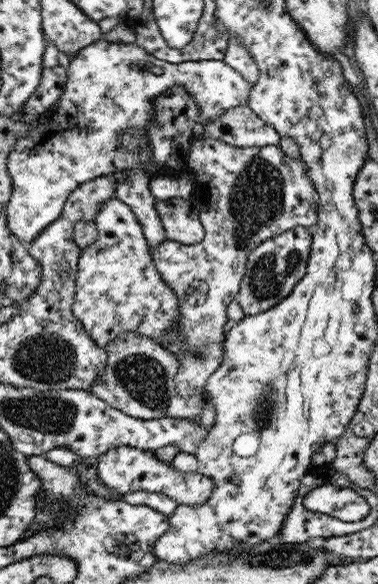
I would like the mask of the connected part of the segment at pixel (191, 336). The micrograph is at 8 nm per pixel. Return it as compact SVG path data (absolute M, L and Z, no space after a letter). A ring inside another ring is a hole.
M203 134L192 140L186 164L195 173L195 209L200 210L205 236L196 244L182 244L166 239L151 249L155 267L162 280L176 293L179 300L179 320L167 332L167 342L162 342L162 348L179 360L180 370L175 381L179 393L185 397L204 391L206 380L220 366L224 357L225 328L230 325L226 314L227 306L234 300L235 294L238 294L248 255L260 243L295 226L317 224L319 200L317 190L306 174L301 156L289 157L276 145L242 149L205 136Z

